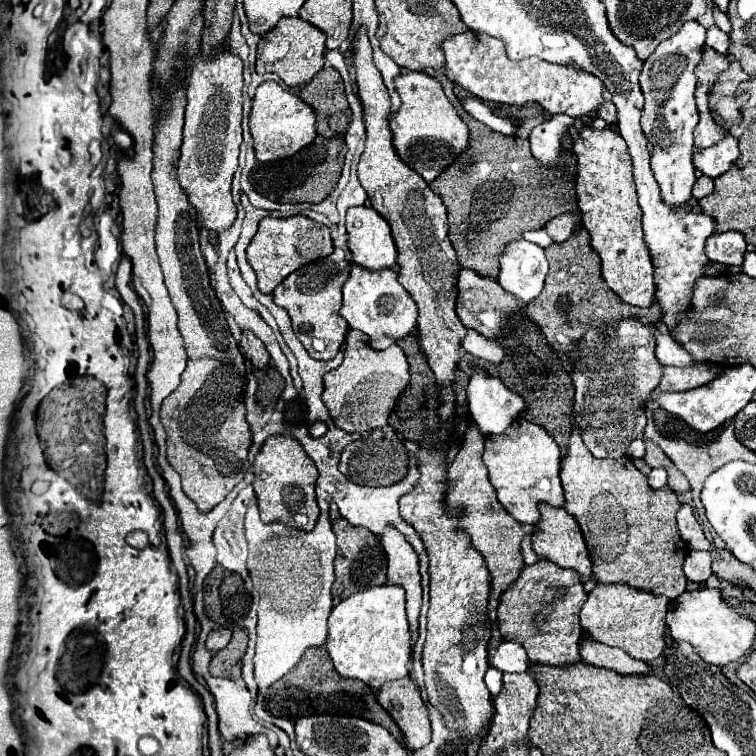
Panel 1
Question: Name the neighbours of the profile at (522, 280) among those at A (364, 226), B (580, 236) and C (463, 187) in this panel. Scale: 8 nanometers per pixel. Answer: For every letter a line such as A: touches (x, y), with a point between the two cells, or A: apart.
A: apart
B: touches (545, 277)
C: touches (502, 252)

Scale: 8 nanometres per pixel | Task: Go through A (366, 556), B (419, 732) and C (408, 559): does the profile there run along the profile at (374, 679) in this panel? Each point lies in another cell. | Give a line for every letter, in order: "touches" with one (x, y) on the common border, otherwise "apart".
A: touches (359, 591)
B: touches (392, 680)
C: touches (405, 609)

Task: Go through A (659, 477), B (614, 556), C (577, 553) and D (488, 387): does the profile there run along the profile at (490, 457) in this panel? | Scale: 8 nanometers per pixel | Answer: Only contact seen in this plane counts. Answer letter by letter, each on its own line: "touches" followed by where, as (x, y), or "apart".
A: apart
B: touches (561, 481)
C: touches (540, 510)
D: touches (504, 430)

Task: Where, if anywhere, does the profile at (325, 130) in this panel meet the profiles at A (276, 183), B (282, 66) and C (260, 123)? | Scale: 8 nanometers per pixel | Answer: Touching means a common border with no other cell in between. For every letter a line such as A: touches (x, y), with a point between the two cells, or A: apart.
A: touches (330, 137)
B: touches (314, 76)
C: touches (313, 110)

